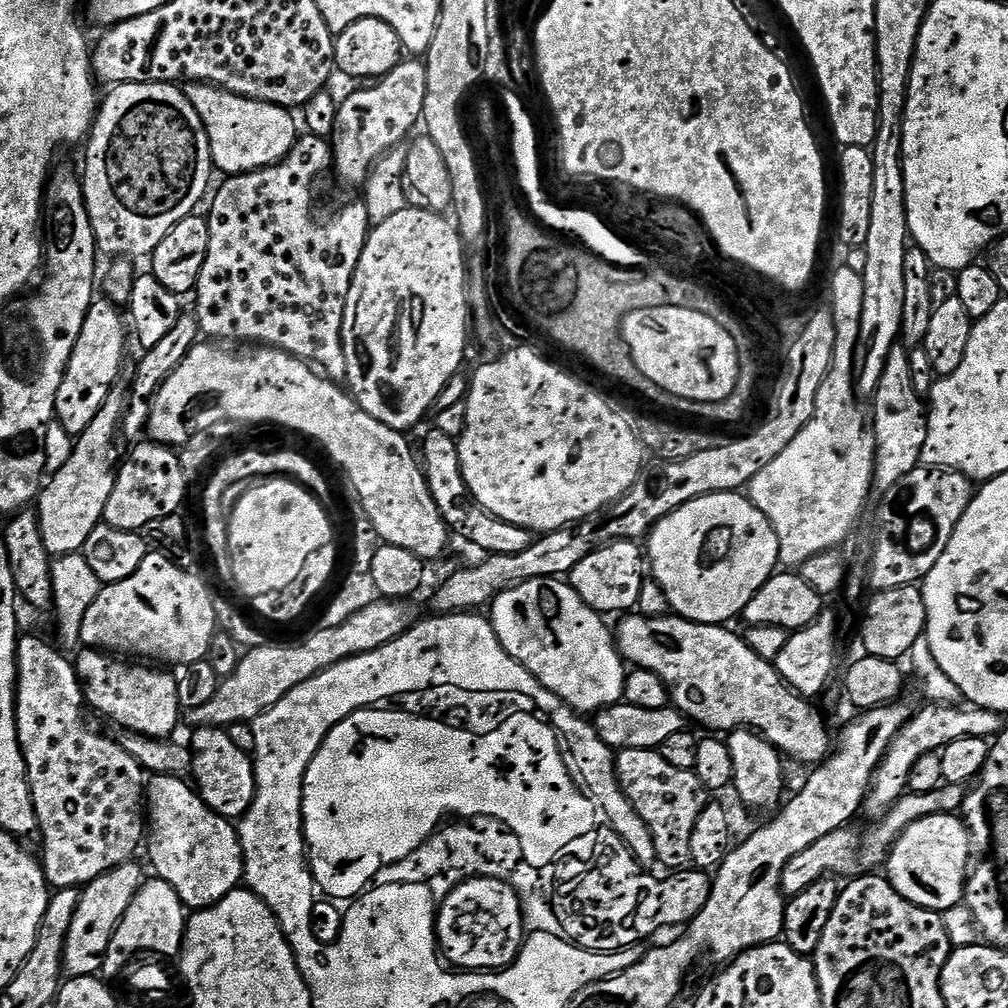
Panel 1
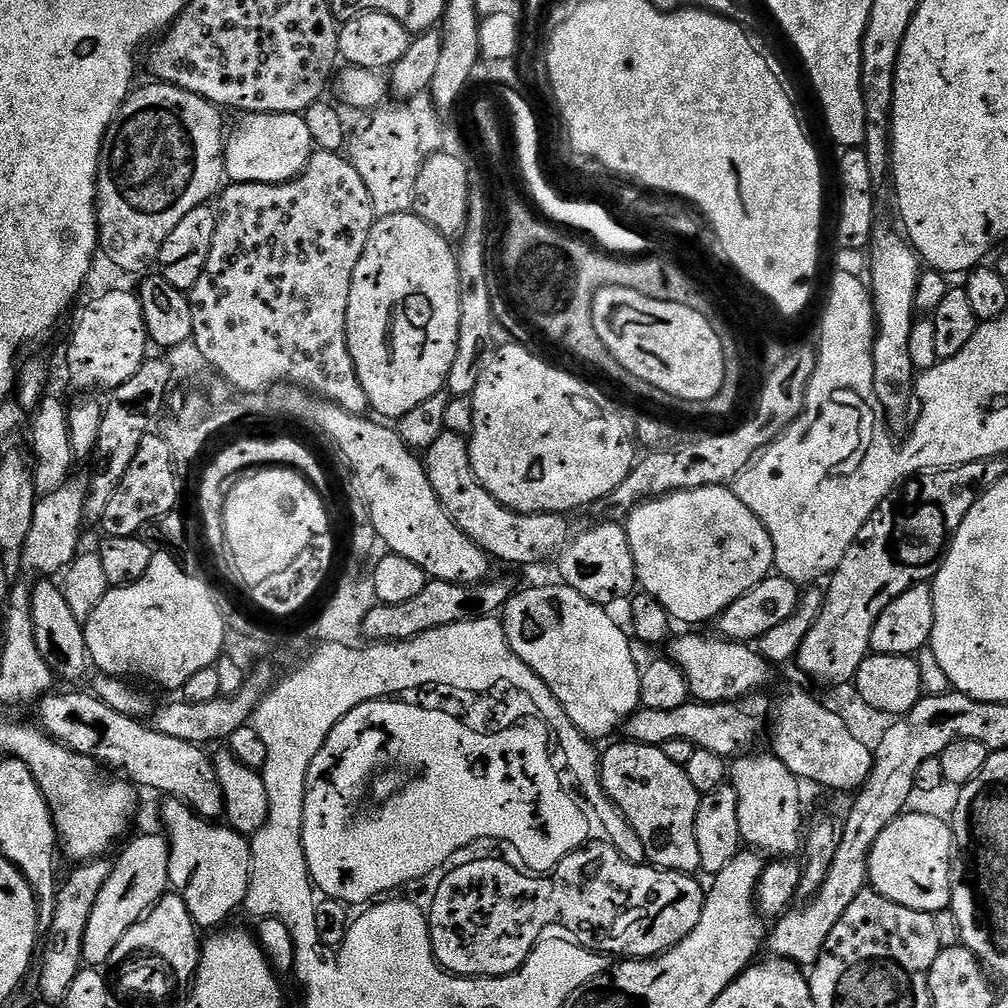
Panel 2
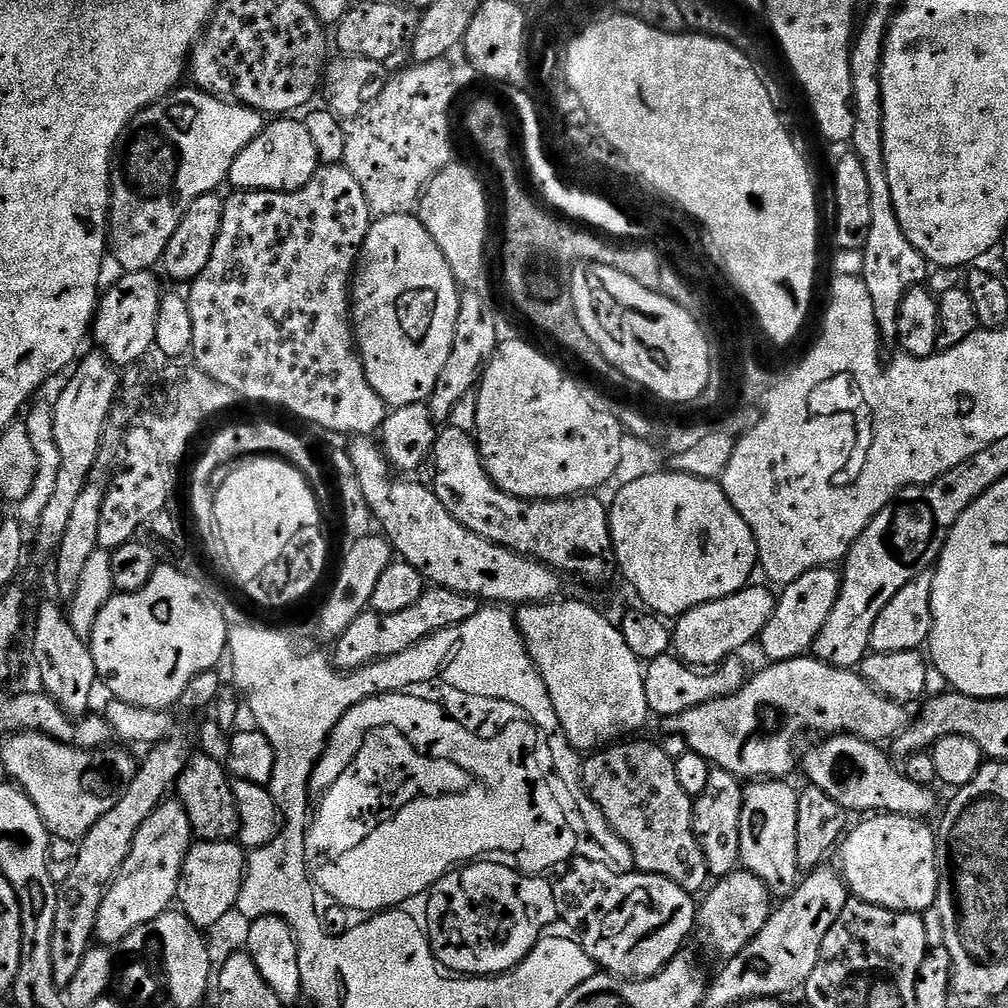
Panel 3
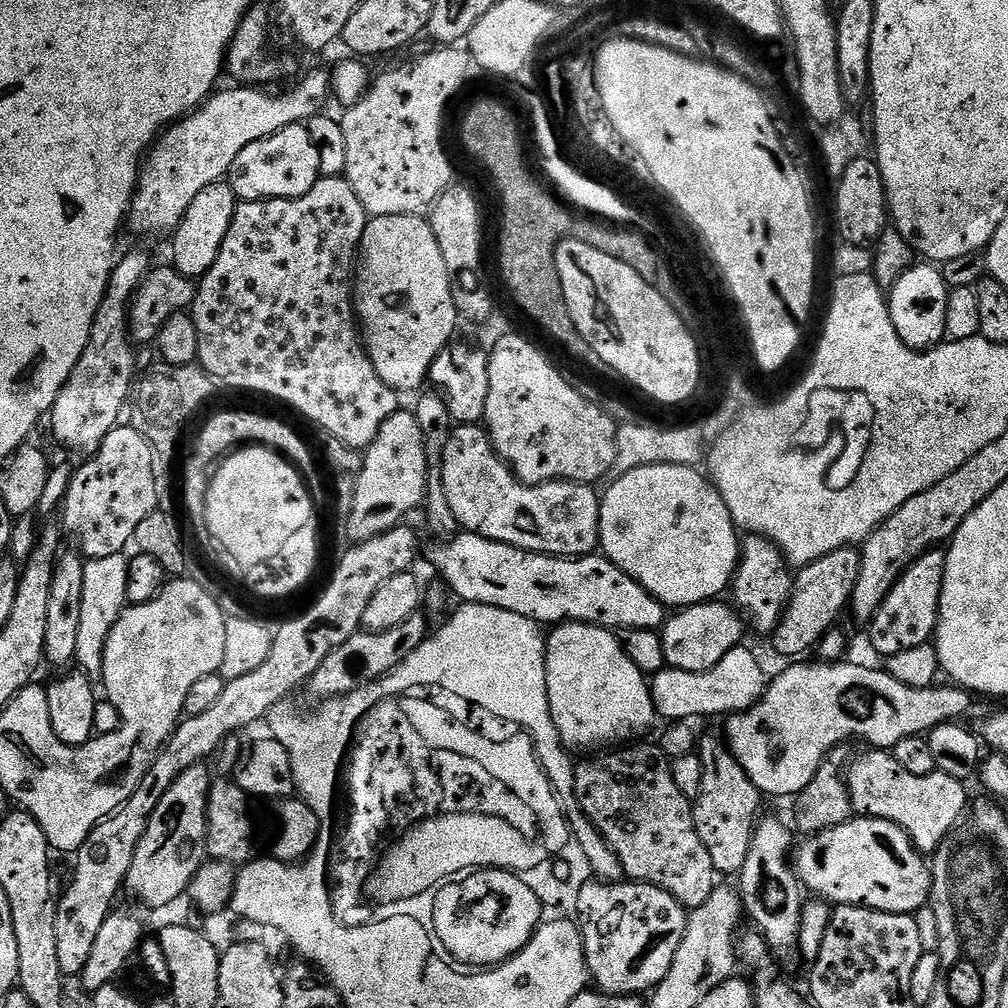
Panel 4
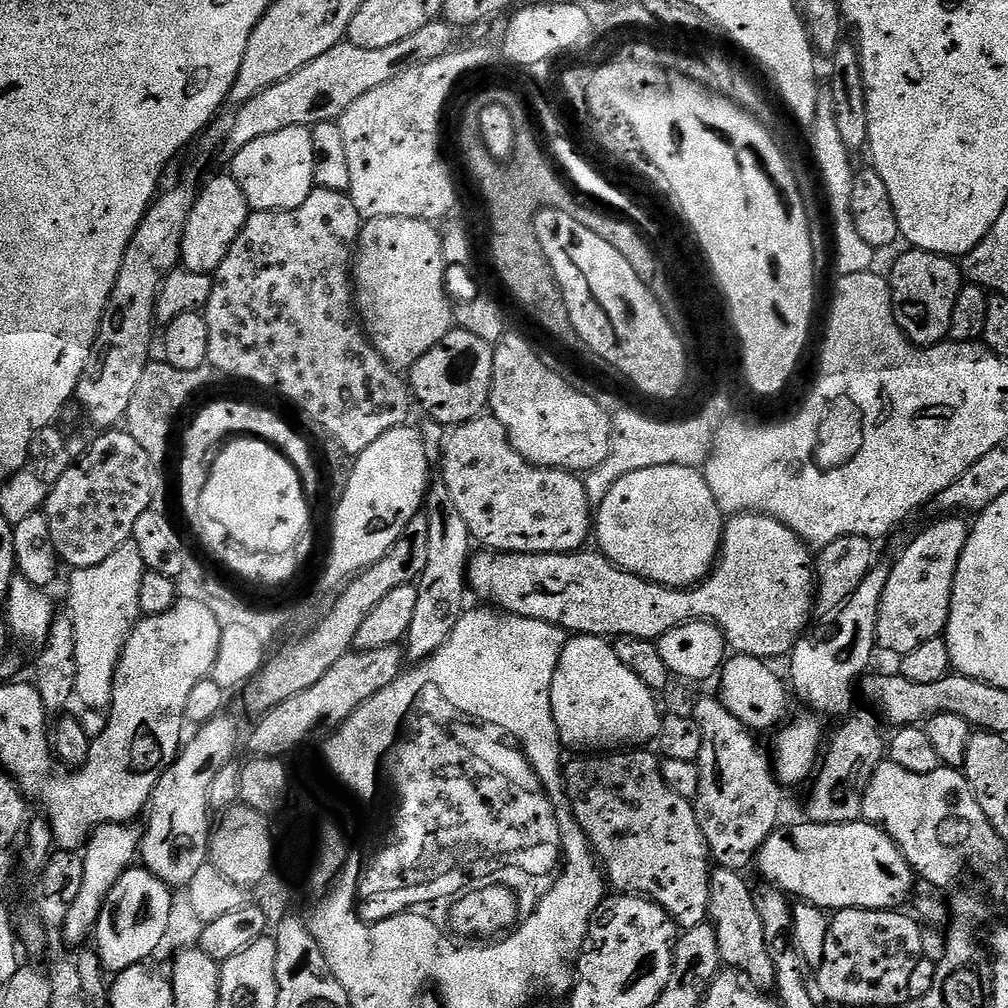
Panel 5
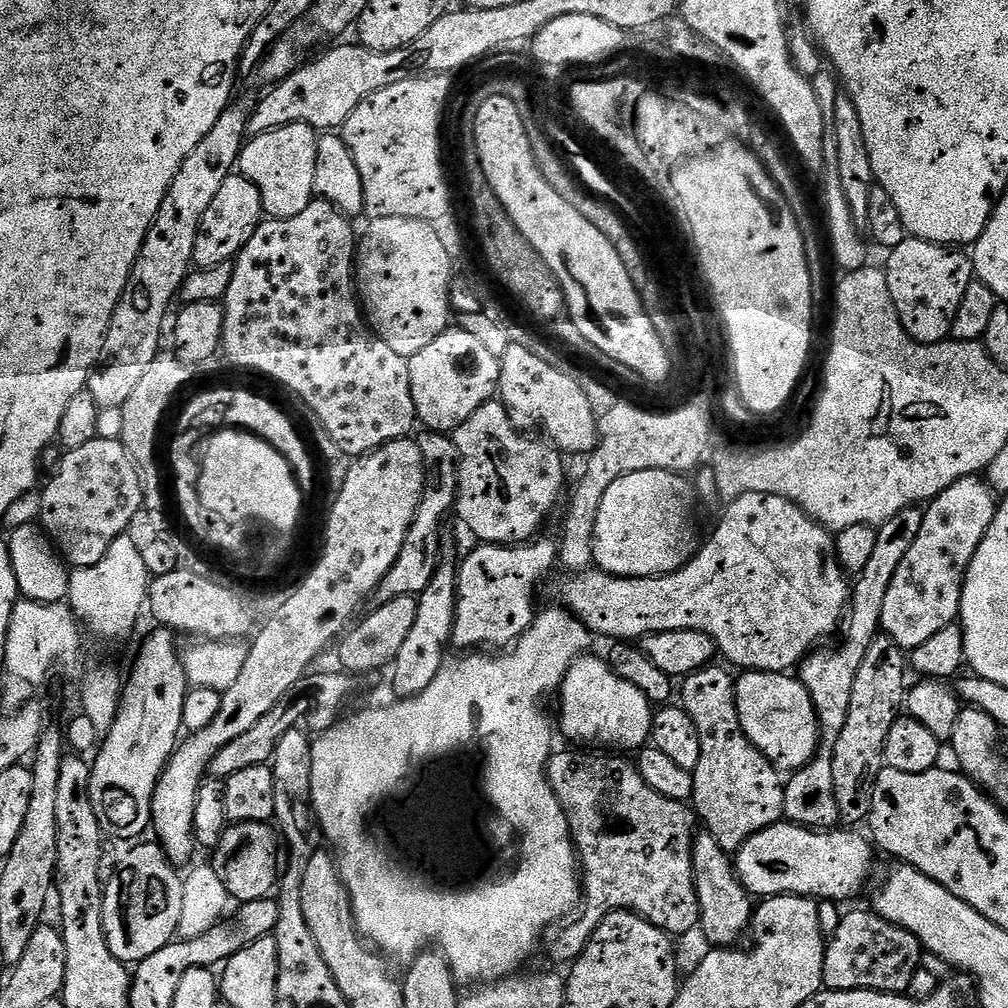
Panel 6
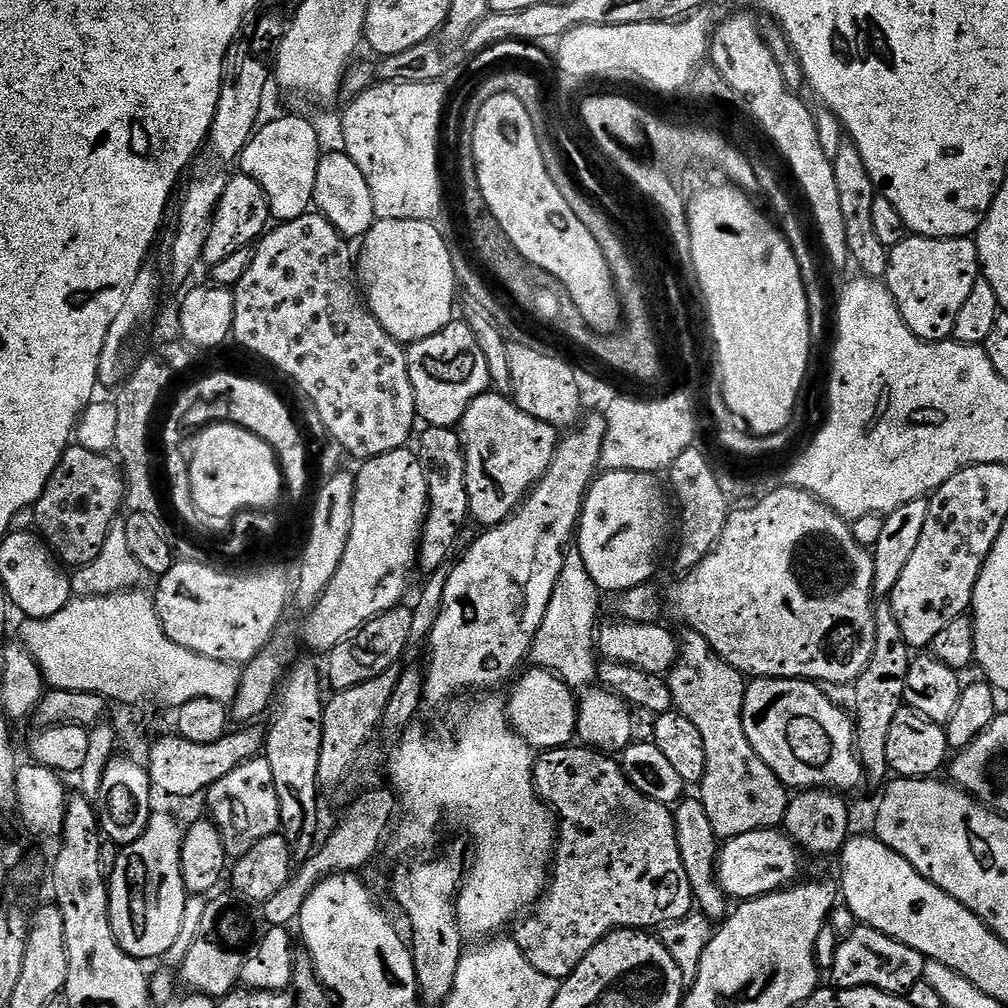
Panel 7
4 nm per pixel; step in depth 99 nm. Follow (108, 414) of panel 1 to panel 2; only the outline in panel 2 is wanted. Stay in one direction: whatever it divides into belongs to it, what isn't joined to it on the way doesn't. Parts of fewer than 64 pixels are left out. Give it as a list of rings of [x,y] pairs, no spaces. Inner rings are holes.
[[[69,478],[64,485],[53,493],[41,495],[34,510],[34,523],[24,543],[24,549],[18,553],[20,564],[28,572],[36,574],[63,573],[76,559],[80,548],[80,531],[86,527],[84,507],[88,497],[88,486],[83,479]]]

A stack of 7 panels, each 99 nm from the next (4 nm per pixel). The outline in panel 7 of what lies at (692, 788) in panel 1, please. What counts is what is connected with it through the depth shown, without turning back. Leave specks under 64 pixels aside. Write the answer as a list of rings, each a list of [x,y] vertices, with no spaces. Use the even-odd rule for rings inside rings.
[[[576,747],[549,748],[537,755],[532,771],[536,792],[554,813],[558,835],[550,883],[544,895],[531,905],[530,911],[521,915],[514,924],[514,939],[526,962],[530,962],[534,970],[561,982],[574,974],[578,962],[594,950],[603,936],[620,928],[656,930],[656,927],[659,929],[684,916],[691,916],[694,911],[690,878],[686,878],[682,854],[678,854],[673,809],[634,790],[620,769],[619,759],[595,748]]]

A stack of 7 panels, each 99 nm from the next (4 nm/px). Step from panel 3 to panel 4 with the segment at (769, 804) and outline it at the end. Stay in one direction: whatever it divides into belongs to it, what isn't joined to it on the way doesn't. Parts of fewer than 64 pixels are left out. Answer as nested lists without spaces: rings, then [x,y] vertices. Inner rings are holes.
[[[766,816],[757,823],[756,833],[750,844],[750,854],[746,854],[746,866],[742,866],[738,877],[738,891],[745,913],[749,917],[752,915],[752,920],[756,923],[753,924],[755,931],[764,935],[772,948],[773,957],[792,960],[798,956],[800,919],[806,896],[790,859],[794,852],[793,829],[784,828],[782,821]]]

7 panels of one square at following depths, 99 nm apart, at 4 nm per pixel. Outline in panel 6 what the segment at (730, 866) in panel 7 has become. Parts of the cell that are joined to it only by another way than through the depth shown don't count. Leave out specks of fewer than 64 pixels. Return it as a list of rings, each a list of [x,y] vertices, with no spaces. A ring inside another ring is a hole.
[[[781,822],[754,834],[746,841],[739,852],[735,853],[736,873],[742,886],[756,898],[770,896],[806,896],[820,902],[840,902],[856,896],[864,888],[868,875],[872,872],[872,852],[874,848],[867,839],[859,836],[859,831],[813,830],[801,828],[798,824]]]

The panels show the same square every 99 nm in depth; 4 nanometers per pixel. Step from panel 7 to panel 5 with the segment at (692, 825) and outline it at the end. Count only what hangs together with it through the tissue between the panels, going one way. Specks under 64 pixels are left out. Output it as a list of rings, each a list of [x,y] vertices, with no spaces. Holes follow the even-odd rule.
[[[713,867],[711,874],[708,920],[716,931],[721,965],[739,974],[753,989],[775,989],[776,971],[766,946],[766,932],[762,930],[762,918],[754,907],[753,887],[743,880],[745,877],[741,873],[734,870]]]

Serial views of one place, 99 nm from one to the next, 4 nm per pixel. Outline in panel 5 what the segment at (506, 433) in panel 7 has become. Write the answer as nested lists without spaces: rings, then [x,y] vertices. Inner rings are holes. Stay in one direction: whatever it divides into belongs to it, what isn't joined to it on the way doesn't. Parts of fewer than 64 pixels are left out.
[[[481,414],[473,420],[468,420],[465,424],[457,424],[447,433],[442,449],[443,464],[444,477],[442,477],[442,483],[444,488],[450,490],[450,498],[454,498],[454,506],[458,506],[473,541],[485,549],[494,552],[579,552],[587,545],[584,543],[590,540],[593,535],[594,506],[586,498],[583,479],[579,475],[563,472],[561,468],[535,468],[532,464],[525,462],[518,454],[518,450],[514,450],[502,422],[498,422],[498,418],[494,418],[491,414]]]

